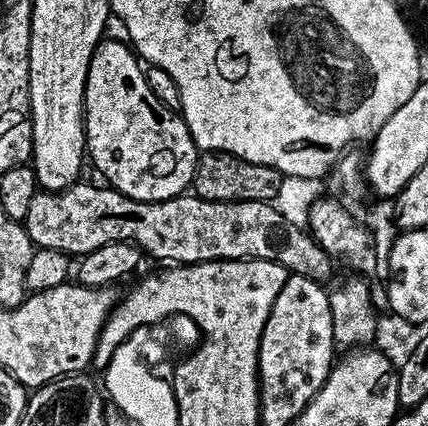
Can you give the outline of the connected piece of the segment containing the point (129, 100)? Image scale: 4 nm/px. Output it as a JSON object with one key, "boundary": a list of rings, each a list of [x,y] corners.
{"boundary":[[[110,37],[95,46],[93,57],[87,70],[87,84],[83,98],[83,117],[87,129],[87,155],[101,173],[105,173],[107,183],[115,190],[133,197],[137,201],[161,201],[175,195],[184,194],[191,187],[195,175],[195,162],[200,157],[187,122],[178,110],[170,111],[155,96],[151,83],[147,80],[144,64],[126,42],[118,43]]]}

